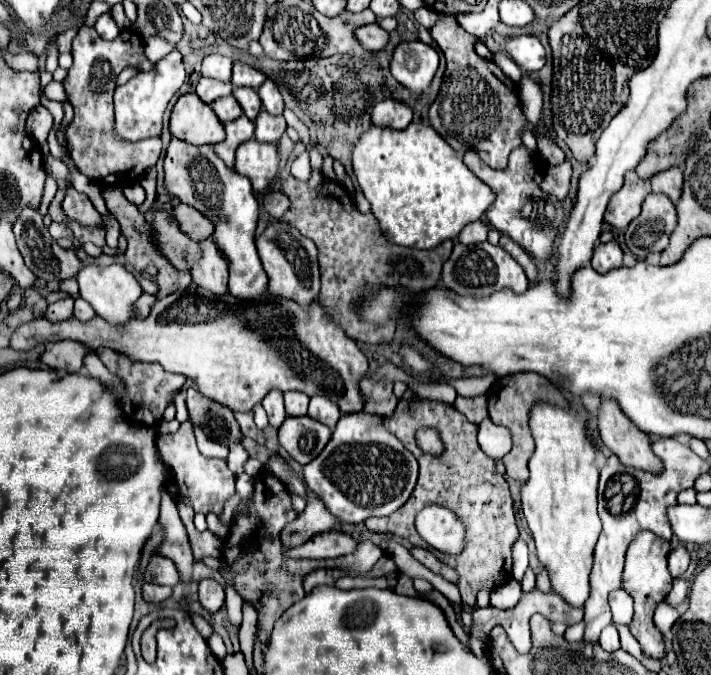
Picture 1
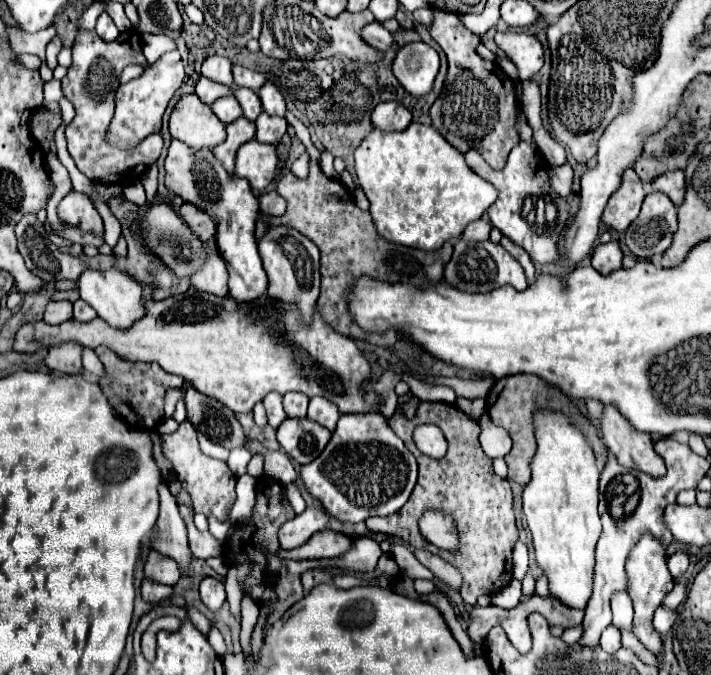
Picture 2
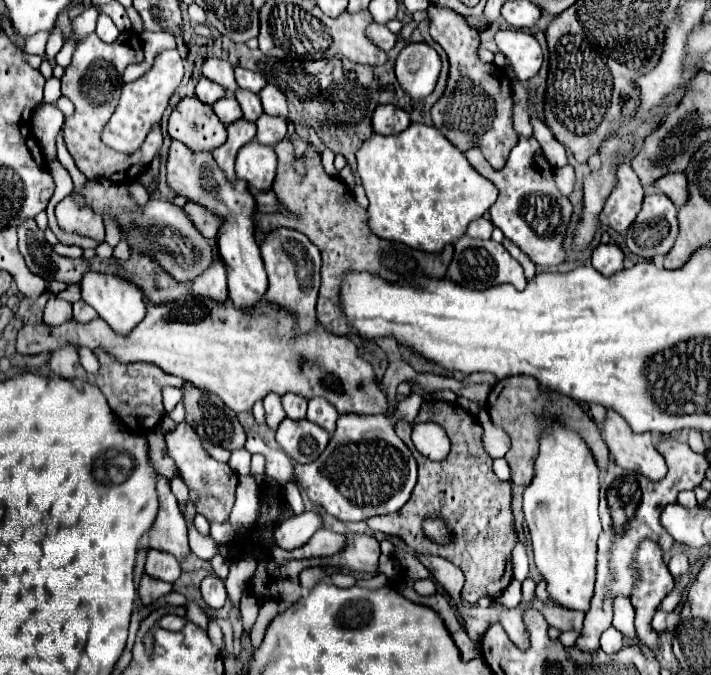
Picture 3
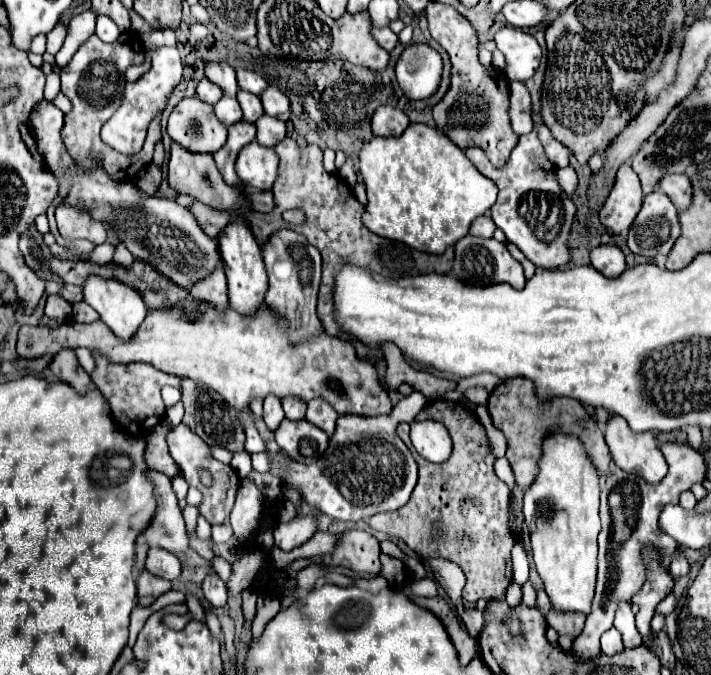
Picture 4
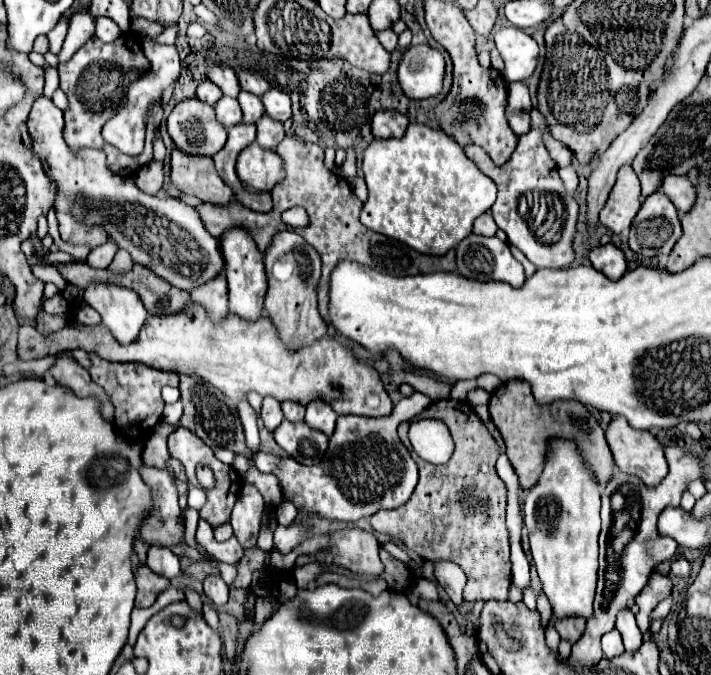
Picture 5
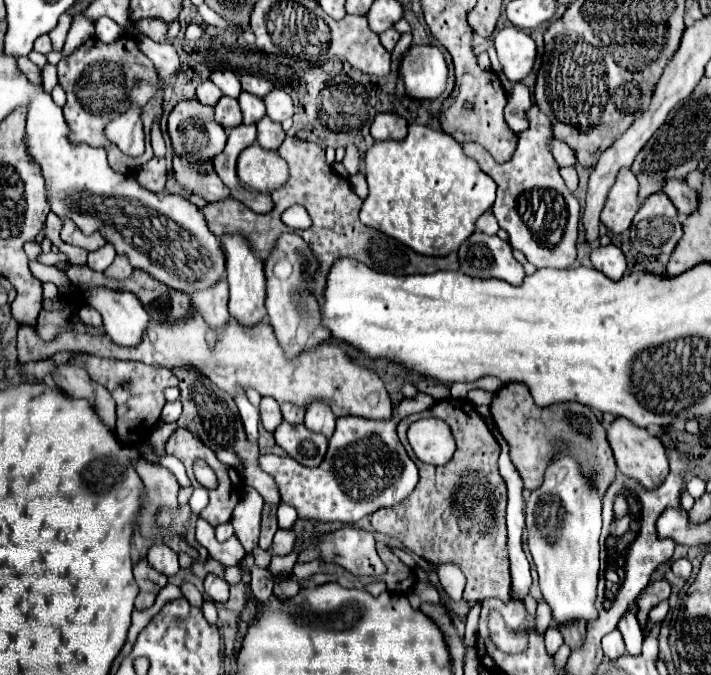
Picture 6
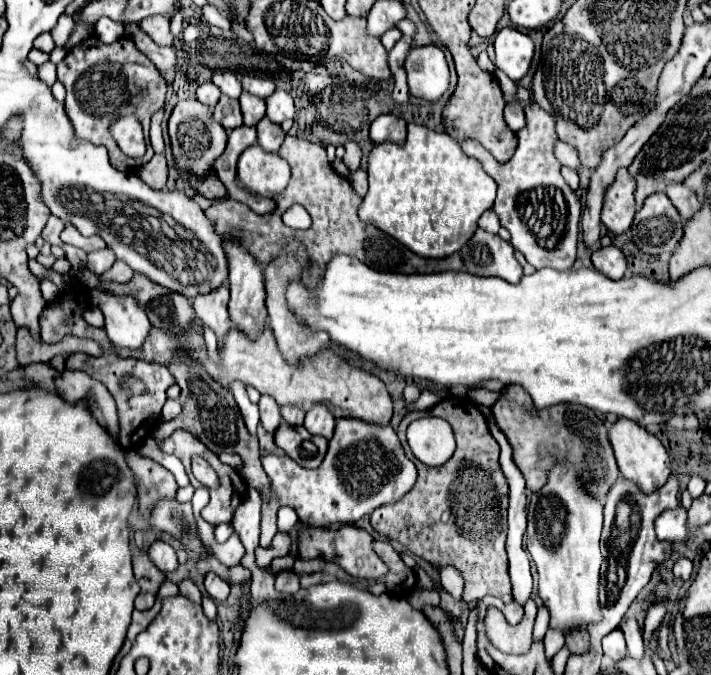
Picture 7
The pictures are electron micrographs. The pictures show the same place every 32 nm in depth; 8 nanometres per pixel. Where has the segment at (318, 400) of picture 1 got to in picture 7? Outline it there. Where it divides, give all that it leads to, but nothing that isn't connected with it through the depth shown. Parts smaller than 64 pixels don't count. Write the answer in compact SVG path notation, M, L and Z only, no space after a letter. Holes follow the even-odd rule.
M316 404L310 412L306 412L304 428L312 434L318 434L318 436L324 436L326 440L330 440L334 434L334 424L336 424L336 420L324 404Z

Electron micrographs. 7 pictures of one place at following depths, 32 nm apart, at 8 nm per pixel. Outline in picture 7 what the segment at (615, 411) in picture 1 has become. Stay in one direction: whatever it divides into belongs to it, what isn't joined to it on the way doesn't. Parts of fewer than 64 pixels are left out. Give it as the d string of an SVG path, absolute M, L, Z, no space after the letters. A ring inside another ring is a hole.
M620 418L608 430L608 438L612 442L612 448L614 448L614 454L618 460L618 468L624 478L638 484L638 488L642 488L644 492L654 492L656 488L662 488L666 484L668 476L672 474L672 460L656 436L648 434L636 422L632 422L628 418Z

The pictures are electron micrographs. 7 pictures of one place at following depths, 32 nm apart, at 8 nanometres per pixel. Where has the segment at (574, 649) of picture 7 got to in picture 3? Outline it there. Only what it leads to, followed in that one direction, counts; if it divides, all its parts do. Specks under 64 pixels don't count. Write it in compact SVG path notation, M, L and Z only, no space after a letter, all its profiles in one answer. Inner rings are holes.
M538 598L528 604L530 608L536 608L544 614L546 622L554 628L558 628L560 632L568 632L568 630L576 630L580 632L582 630L582 622L584 622L584 612L576 612L576 610L566 610L566 608L560 608L556 606L554 602L548 602L548 604L542 604Z

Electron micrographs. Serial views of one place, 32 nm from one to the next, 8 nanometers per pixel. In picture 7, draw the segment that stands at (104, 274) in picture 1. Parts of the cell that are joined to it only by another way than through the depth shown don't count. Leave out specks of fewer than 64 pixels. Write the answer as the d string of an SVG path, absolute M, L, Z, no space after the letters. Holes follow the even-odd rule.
M90 292L90 300L96 308L104 312L106 318L106 332L110 342L116 348L124 348L130 352L136 352L142 348L144 340L148 338L148 332L152 328L148 316L140 306L134 302L134 298L120 298L110 292Z

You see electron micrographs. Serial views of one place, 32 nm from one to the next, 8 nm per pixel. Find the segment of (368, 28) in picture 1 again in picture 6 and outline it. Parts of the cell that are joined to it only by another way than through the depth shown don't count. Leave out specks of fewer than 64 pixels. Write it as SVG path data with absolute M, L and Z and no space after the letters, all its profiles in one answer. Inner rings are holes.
M390 28L388 32L382 32L382 34L380 34L380 42L382 42L382 46L384 46L388 52L392 52L392 48L394 48L396 42L398 42L398 38L400 38L400 32L396 32L394 28Z

